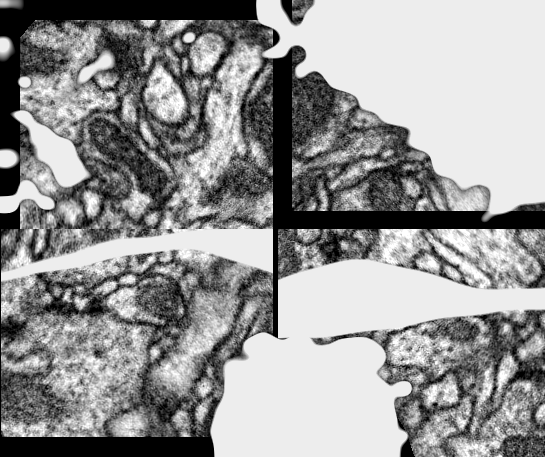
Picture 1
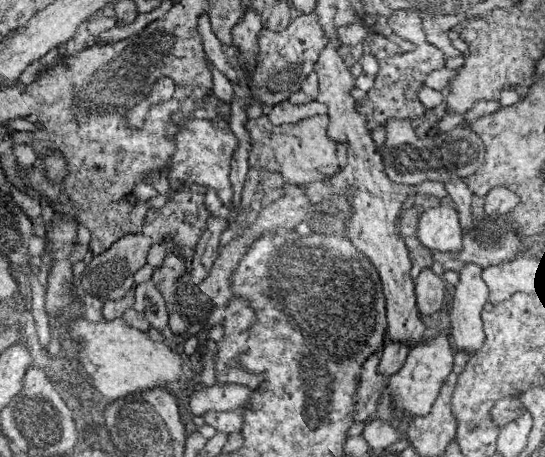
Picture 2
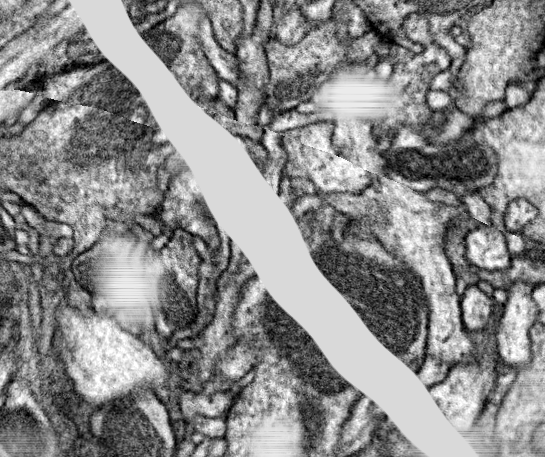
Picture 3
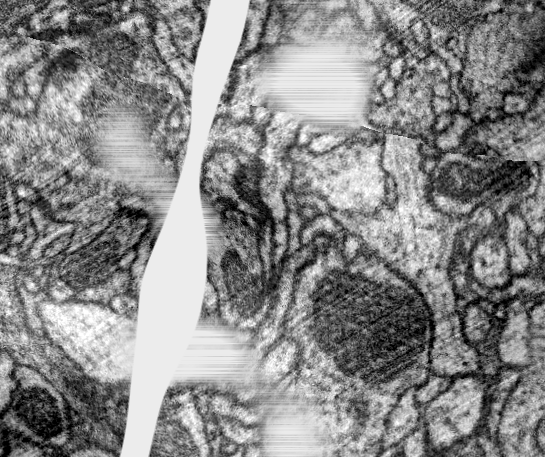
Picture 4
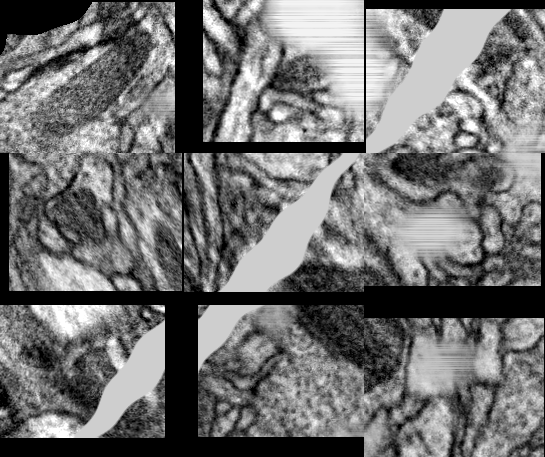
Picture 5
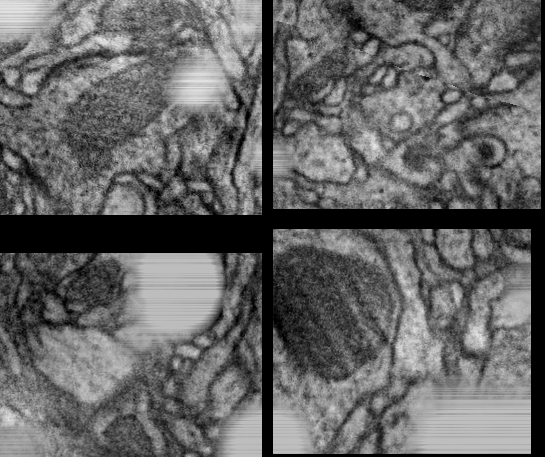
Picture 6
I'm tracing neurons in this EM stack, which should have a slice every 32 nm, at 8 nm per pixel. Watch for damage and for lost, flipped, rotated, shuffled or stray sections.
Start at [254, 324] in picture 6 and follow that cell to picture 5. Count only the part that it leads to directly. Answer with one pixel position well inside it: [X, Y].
[351, 316]

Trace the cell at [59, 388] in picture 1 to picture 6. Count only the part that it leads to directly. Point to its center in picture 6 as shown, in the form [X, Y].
[105, 117]

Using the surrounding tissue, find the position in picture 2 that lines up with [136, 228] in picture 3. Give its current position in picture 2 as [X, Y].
[138, 187]

